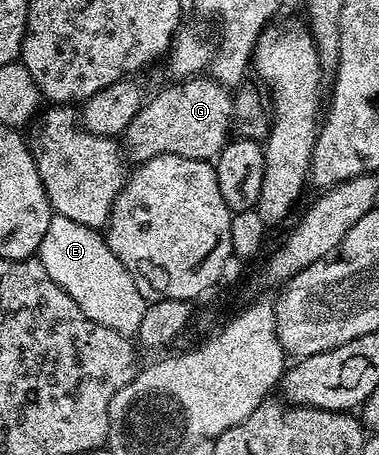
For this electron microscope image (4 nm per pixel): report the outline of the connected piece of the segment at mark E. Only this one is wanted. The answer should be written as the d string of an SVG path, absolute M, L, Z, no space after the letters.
M52 215L49 230L45 230L45 234L41 238L37 258L41 262L41 266L45 266L49 278L53 278L53 282L57 282L57 286L64 288L69 294L69 298L73 298L73 302L77 302L77 306L81 306L85 318L89 318L93 322L101 322L101 326L109 326L109 330L117 330L122 336L128 338L134 337L138 333L141 318L145 314L149 301L141 294L141 290L137 290L129 270L125 270L125 266L121 266L121 258L117 258L117 254L113 254L113 250L109 250L106 239L96 229L81 226L81 222L73 222L73 218Z

